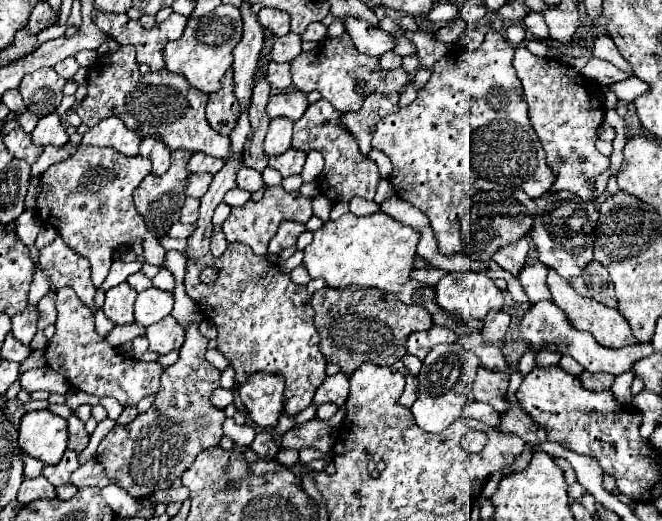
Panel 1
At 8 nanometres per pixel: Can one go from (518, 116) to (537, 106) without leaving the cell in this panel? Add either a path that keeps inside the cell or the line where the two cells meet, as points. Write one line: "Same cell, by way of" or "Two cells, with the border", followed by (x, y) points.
Two cells, with the border (514, 57), (513, 66), (524, 89), (524, 98), (528, 105), (528, 118), (542, 143), (542, 148), (546, 153), (546, 162), (548, 163)

